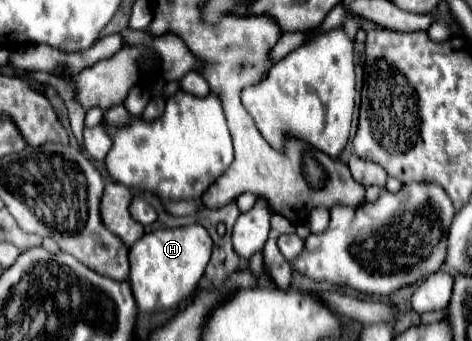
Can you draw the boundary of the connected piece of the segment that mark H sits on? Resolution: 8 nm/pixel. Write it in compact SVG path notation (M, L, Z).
M200 224L182 228L160 228L144 234L130 248L130 286L138 308L142 312L176 308L180 300L188 298L196 290L196 284L204 274L210 254L212 238Z

